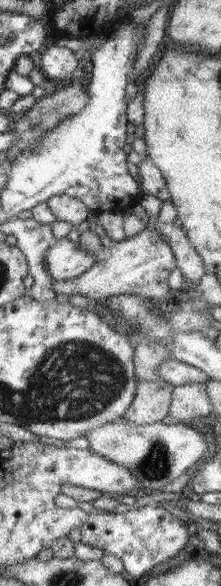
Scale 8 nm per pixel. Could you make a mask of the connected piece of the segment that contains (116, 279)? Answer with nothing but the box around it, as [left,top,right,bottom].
[51,225,177,304]

